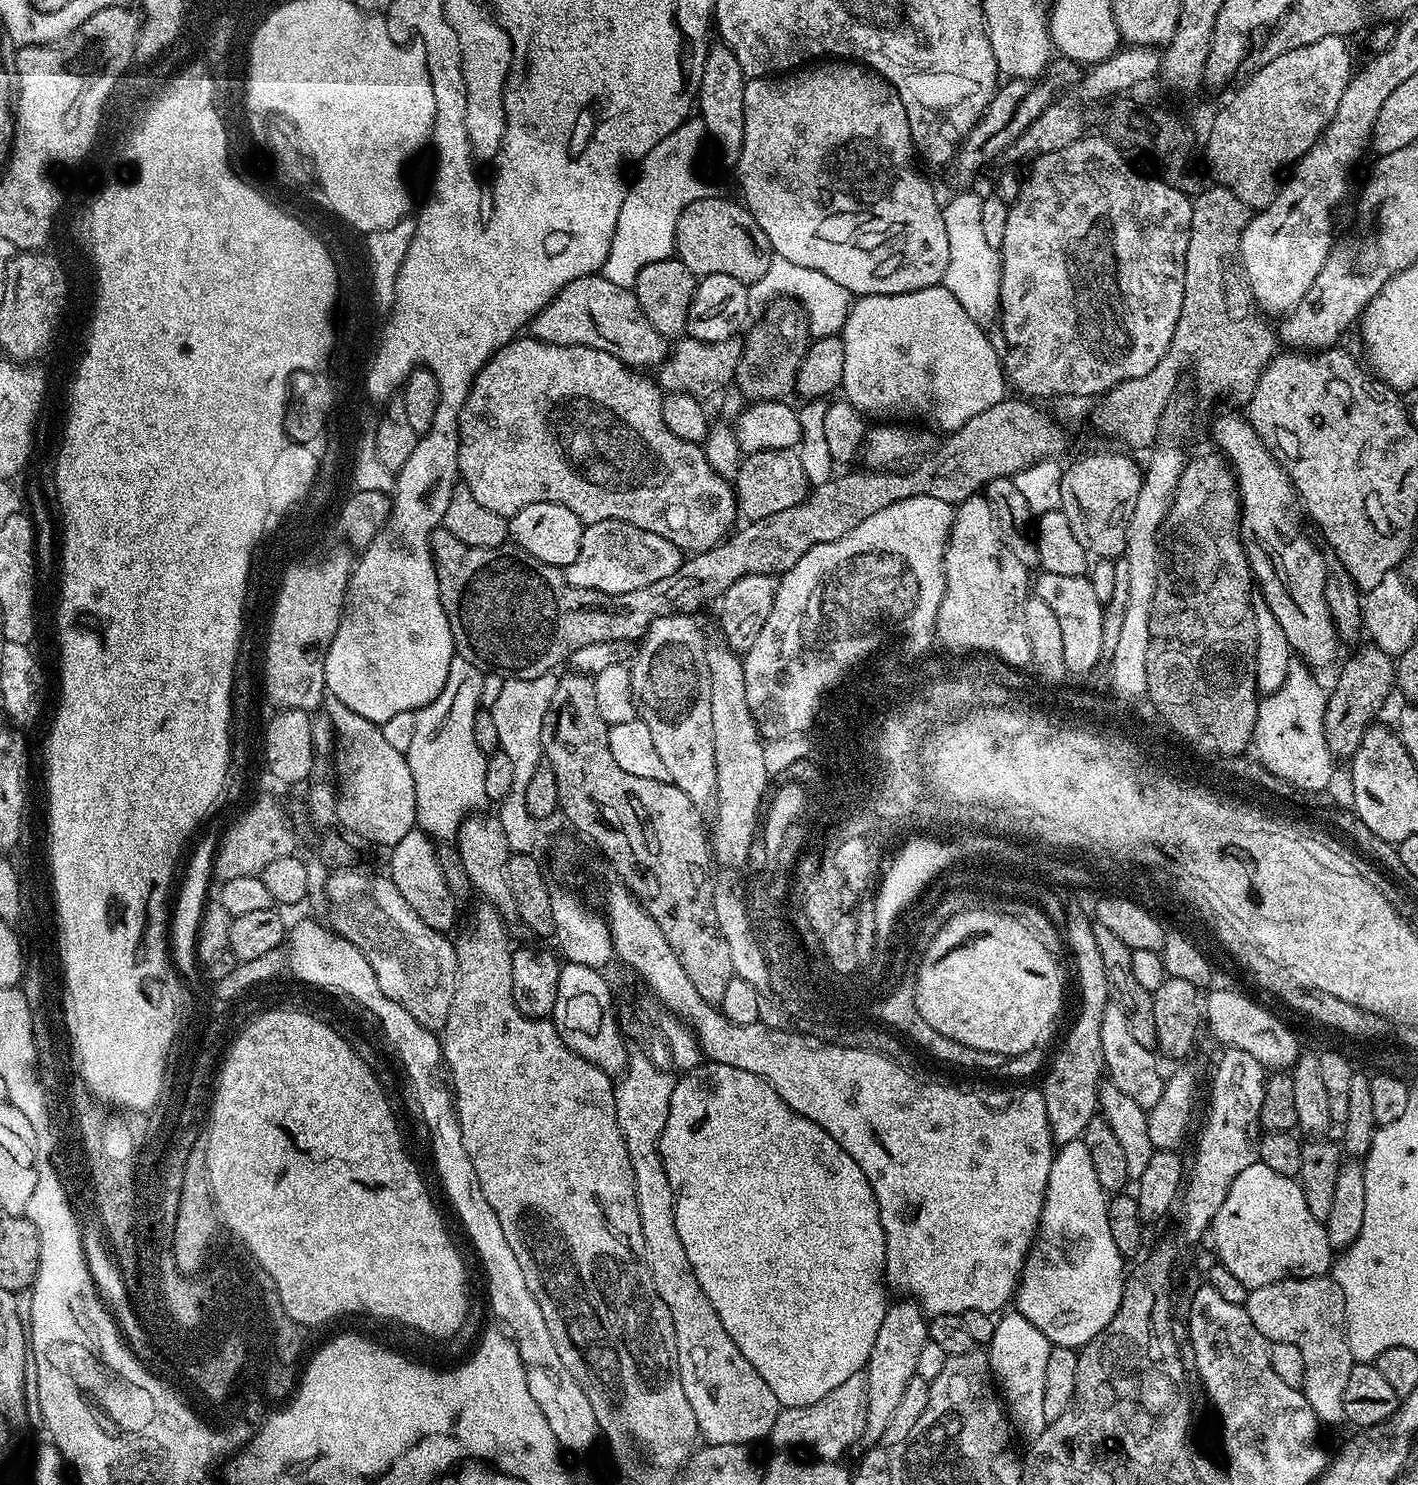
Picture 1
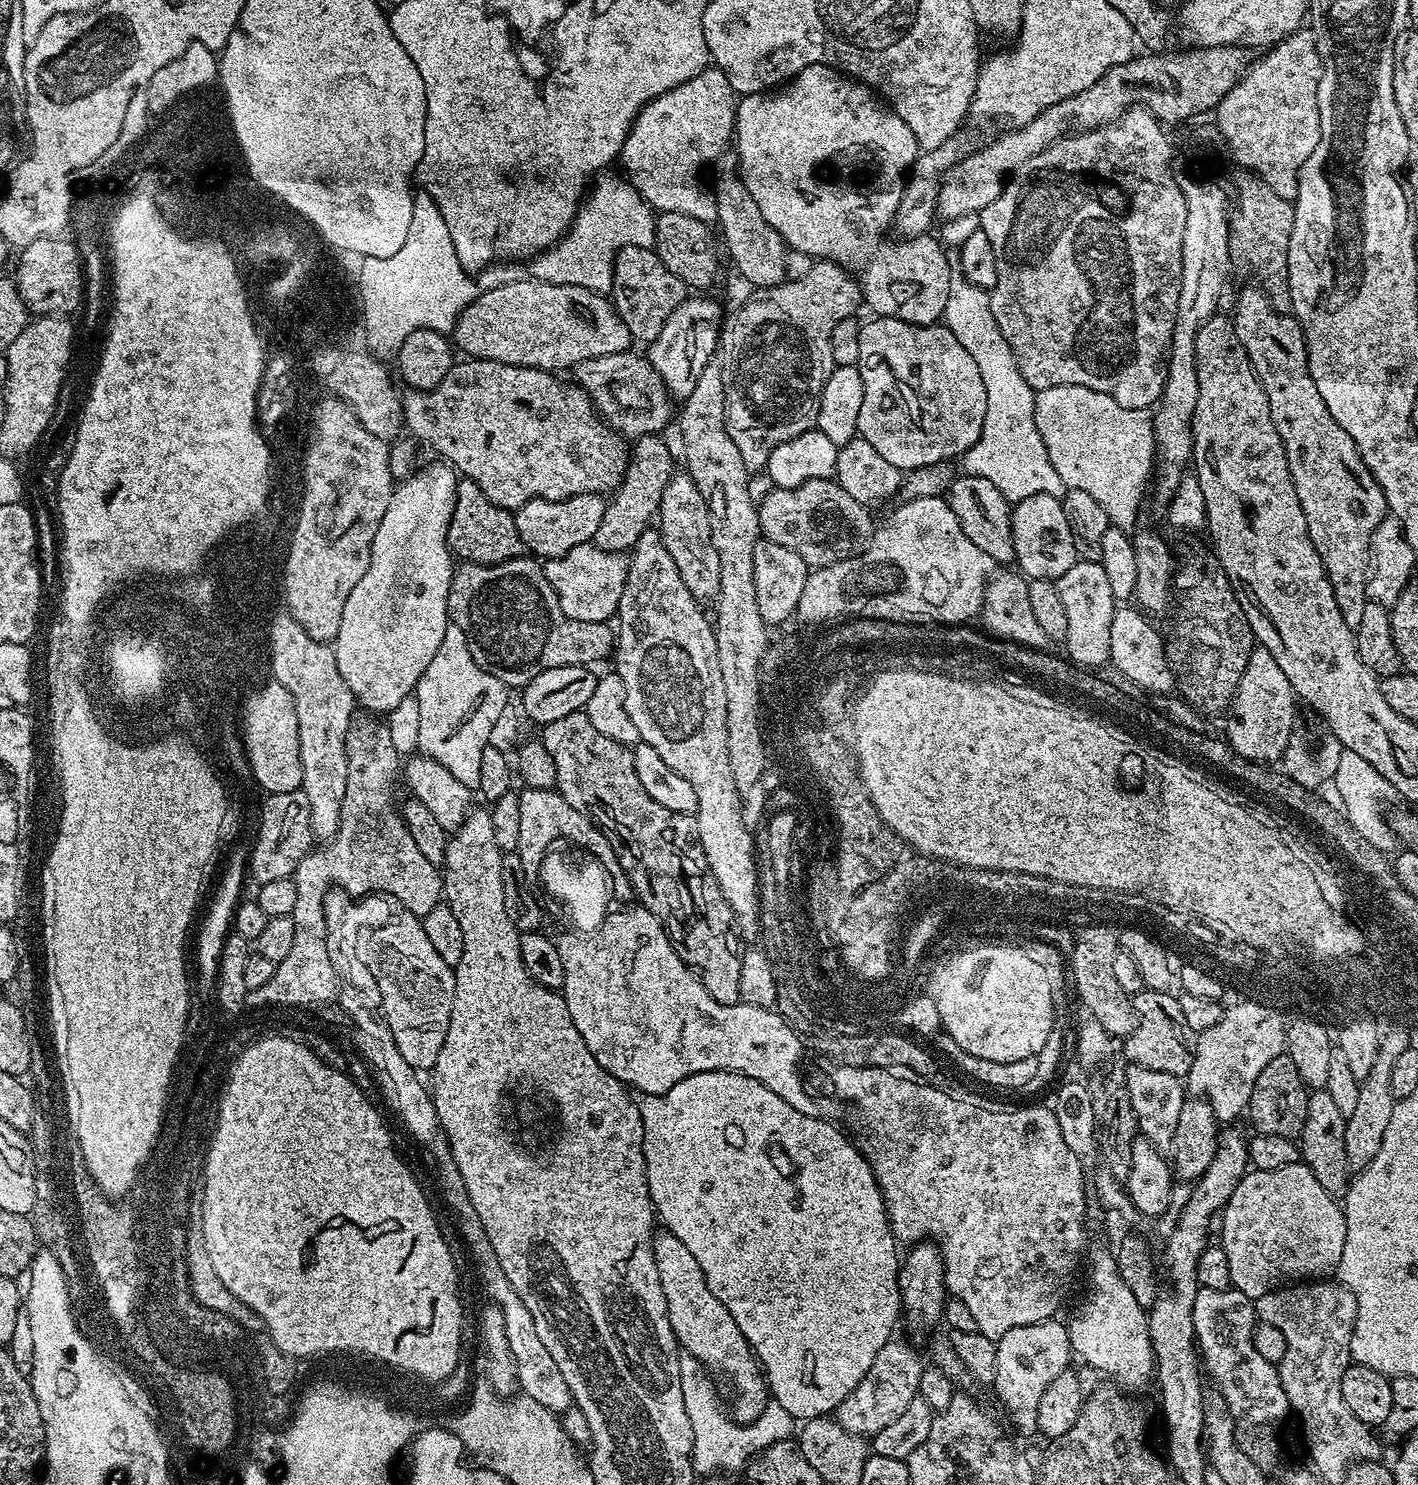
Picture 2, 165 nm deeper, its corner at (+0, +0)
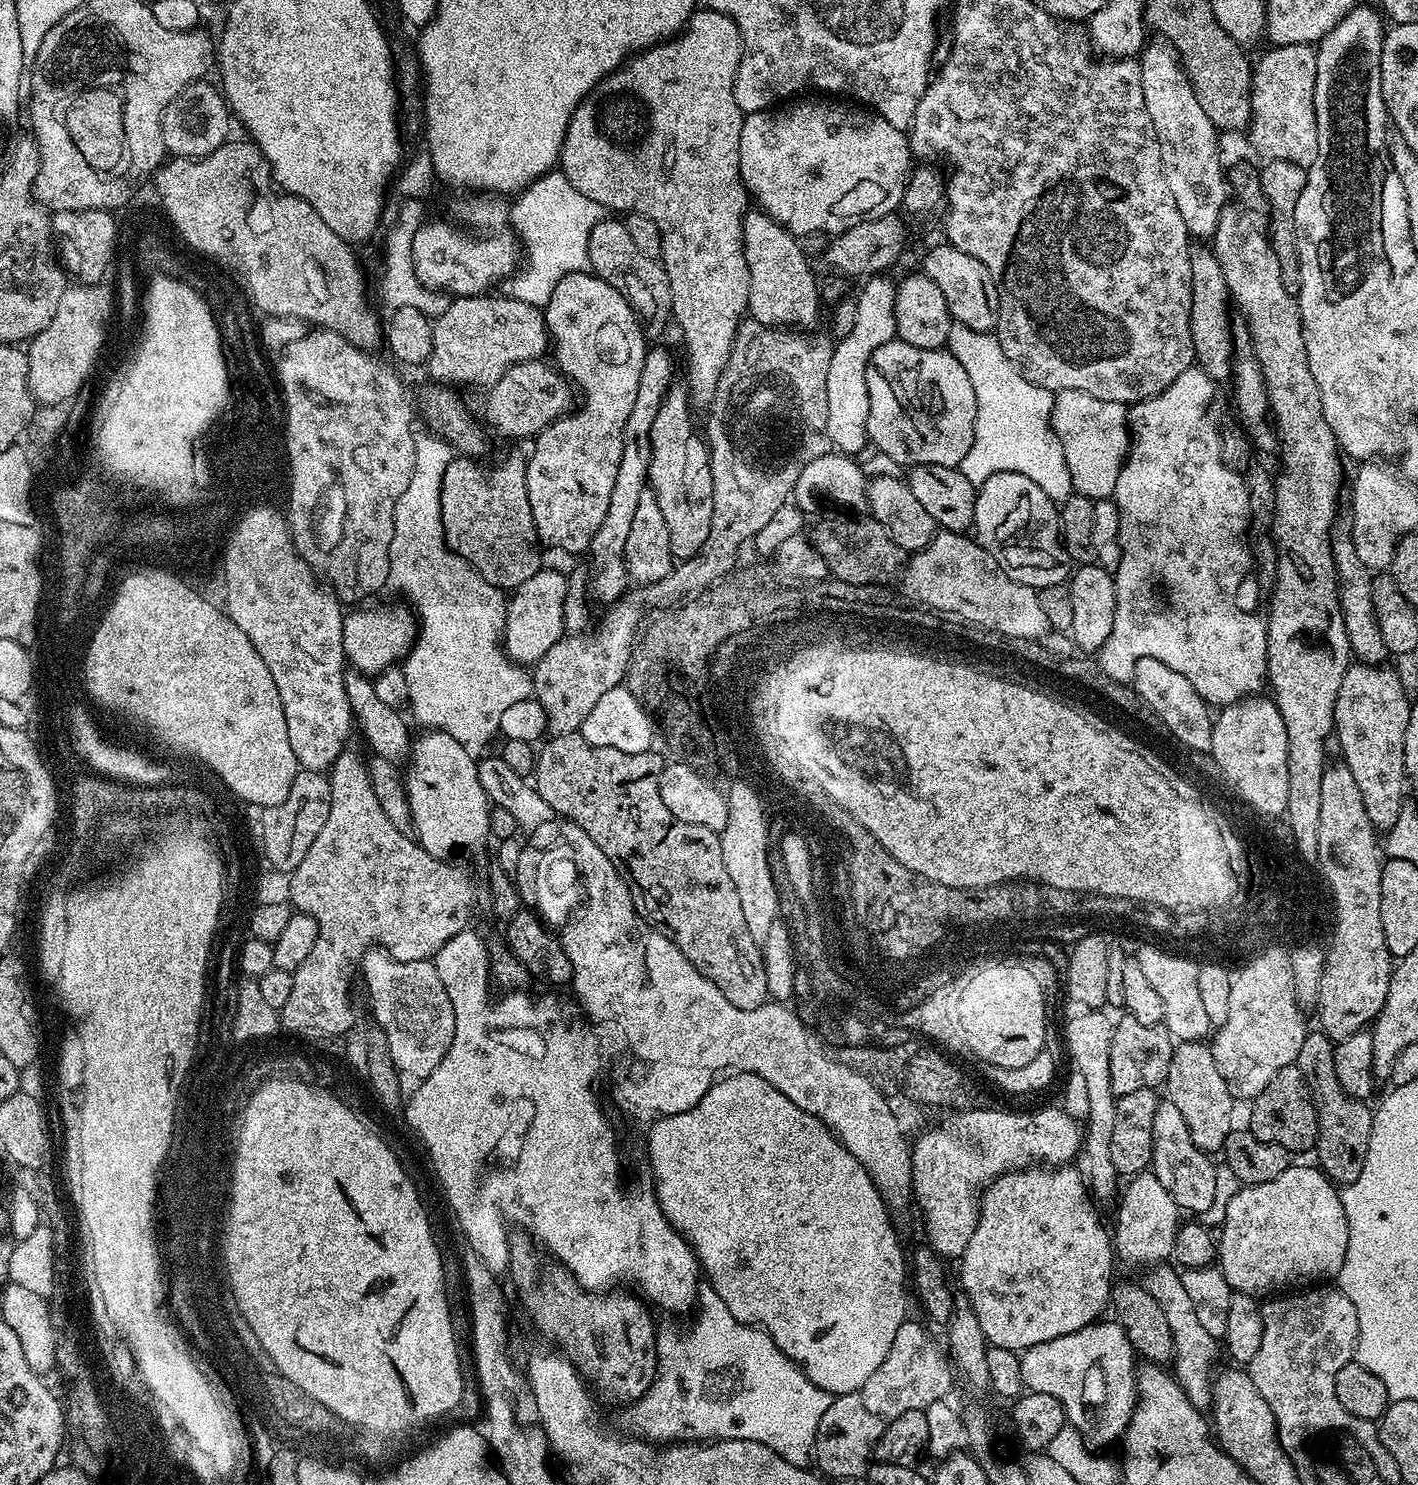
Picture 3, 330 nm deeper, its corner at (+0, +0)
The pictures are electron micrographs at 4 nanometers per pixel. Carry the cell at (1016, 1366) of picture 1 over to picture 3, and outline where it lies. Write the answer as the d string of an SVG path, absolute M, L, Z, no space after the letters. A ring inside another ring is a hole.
M1108 1318L1074 1334L1025 1348L1020 1356L1022 1382L1027 1391L1054 1394L1062 1402L1067 1423L1083 1433L1093 1449L1100 1450L1103 1444L1117 1443L1123 1437L1136 1409L1135 1359L1124 1327Z

